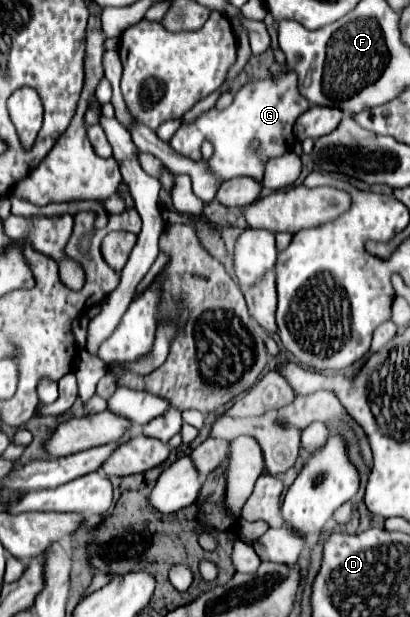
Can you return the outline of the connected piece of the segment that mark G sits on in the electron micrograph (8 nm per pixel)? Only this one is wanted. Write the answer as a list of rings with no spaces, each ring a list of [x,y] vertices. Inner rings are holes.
[[[287,70],[285,74],[275,78],[247,82],[235,92],[233,104],[229,108],[225,110],[211,108],[205,114],[201,114],[193,124],[181,126],[175,132],[171,146],[179,154],[199,162],[203,158],[201,142],[209,138],[215,144],[215,154],[209,158],[207,166],[215,176],[219,176],[221,180],[231,180],[235,176],[251,176],[257,178],[257,182],[261,182],[263,160],[273,156],[283,156],[293,150],[295,144],[293,124],[309,106],[311,106],[309,100],[301,96],[301,92],[297,90],[297,74]],[[249,138],[259,138],[261,152],[251,152],[247,148]]]

